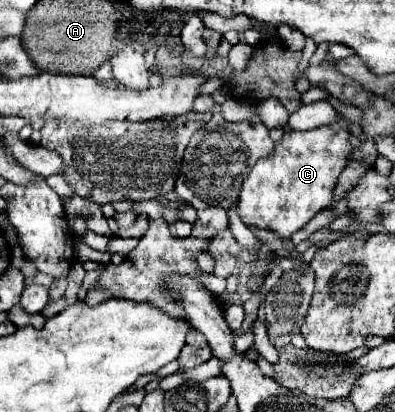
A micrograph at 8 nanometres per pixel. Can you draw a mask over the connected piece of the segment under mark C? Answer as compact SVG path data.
M339 114L337 122L329 126L319 126L307 132L285 130L283 138L275 142L273 154L269 158L261 158L243 182L239 196L241 220L247 226L275 230L281 238L289 238L319 210L329 208L337 180L353 152L349 142L349 124L351 120Z

